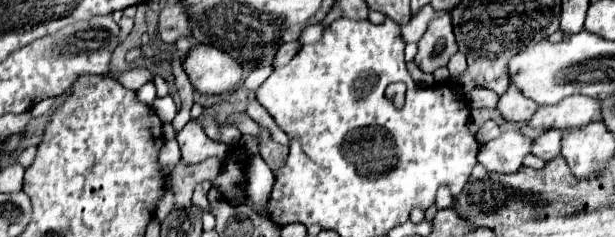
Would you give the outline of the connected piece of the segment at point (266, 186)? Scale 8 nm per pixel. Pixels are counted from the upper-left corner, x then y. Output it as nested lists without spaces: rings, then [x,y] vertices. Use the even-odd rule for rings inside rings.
[[[260,155],[252,157],[246,165],[244,171],[246,177],[246,195],[252,201],[252,205],[256,205],[258,215],[262,219],[266,219],[266,205],[272,193],[272,185],[274,185],[274,173],[270,171],[270,167],[264,163],[264,159]]]

